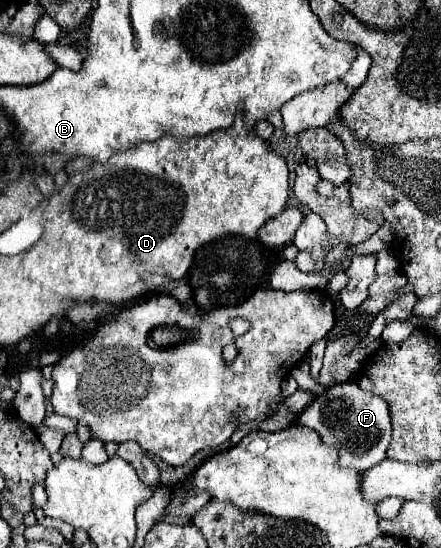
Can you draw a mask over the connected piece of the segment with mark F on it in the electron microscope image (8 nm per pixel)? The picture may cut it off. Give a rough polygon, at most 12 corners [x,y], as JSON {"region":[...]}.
{"region":[[355,382],[327,388],[297,416],[341,466],[381,462],[391,418]]}

